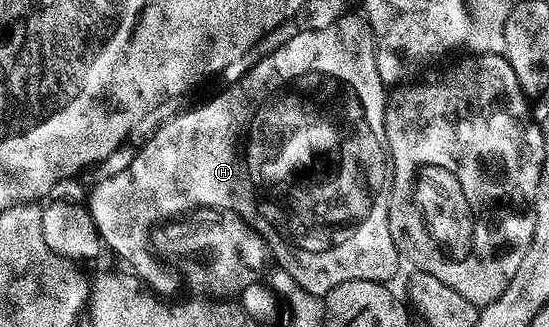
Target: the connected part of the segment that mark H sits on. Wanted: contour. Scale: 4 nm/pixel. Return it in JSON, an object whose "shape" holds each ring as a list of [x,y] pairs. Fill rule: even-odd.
{"shape":[[[343,16],[333,22],[328,28],[319,30],[299,29],[298,34],[288,40],[283,47],[276,49],[266,59],[260,60],[247,72],[242,79],[222,88],[215,98],[210,98],[200,106],[178,115],[176,118],[168,118],[163,121],[157,132],[145,143],[139,145],[135,152],[135,159],[124,172],[119,172],[107,178],[98,178],[95,186],[88,190],[88,209],[94,226],[98,230],[103,247],[111,250],[125,269],[141,285],[146,285],[147,291],[155,295],[174,294],[180,290],[180,278],[172,272],[169,265],[158,262],[156,255],[150,251],[150,238],[146,233],[157,222],[165,223],[167,220],[186,216],[189,210],[197,206],[207,206],[210,212],[229,212],[246,222],[266,242],[269,257],[278,261],[278,266],[283,275],[294,285],[299,286],[305,294],[324,296],[332,288],[336,288],[345,282],[352,280],[372,280],[383,284],[389,283],[390,277],[398,270],[400,255],[398,245],[390,235],[388,224],[388,208],[390,207],[390,180],[392,167],[390,164],[390,149],[386,147],[386,108],[388,105],[388,87],[380,80],[380,72],[376,72],[376,56],[374,55],[374,33],[370,31],[370,25],[365,17],[350,18]]]}

